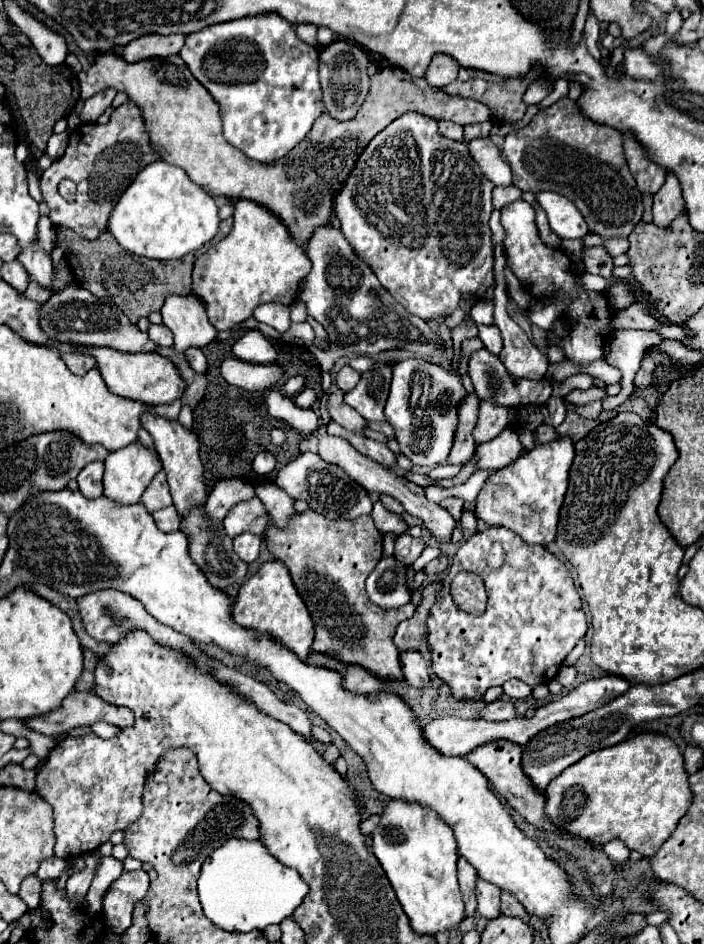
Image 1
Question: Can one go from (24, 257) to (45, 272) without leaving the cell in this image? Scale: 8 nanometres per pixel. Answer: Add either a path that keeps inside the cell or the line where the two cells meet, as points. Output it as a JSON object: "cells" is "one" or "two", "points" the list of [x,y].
{"cells":"one","points":[[27,263]]}

